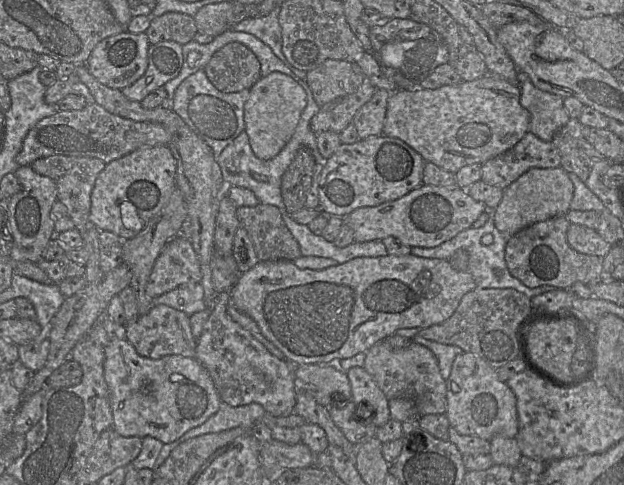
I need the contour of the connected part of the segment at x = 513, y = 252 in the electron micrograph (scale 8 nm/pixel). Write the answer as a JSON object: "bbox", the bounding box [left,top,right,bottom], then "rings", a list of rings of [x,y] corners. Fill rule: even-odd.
{"bbox":[504,216,604,289],"rings":[[[557,216],[513,234],[504,252],[510,274],[529,288],[553,286],[556,289],[570,289],[575,282],[592,284],[604,278],[604,257],[579,253],[567,243],[566,233],[570,224],[565,216]]]}

